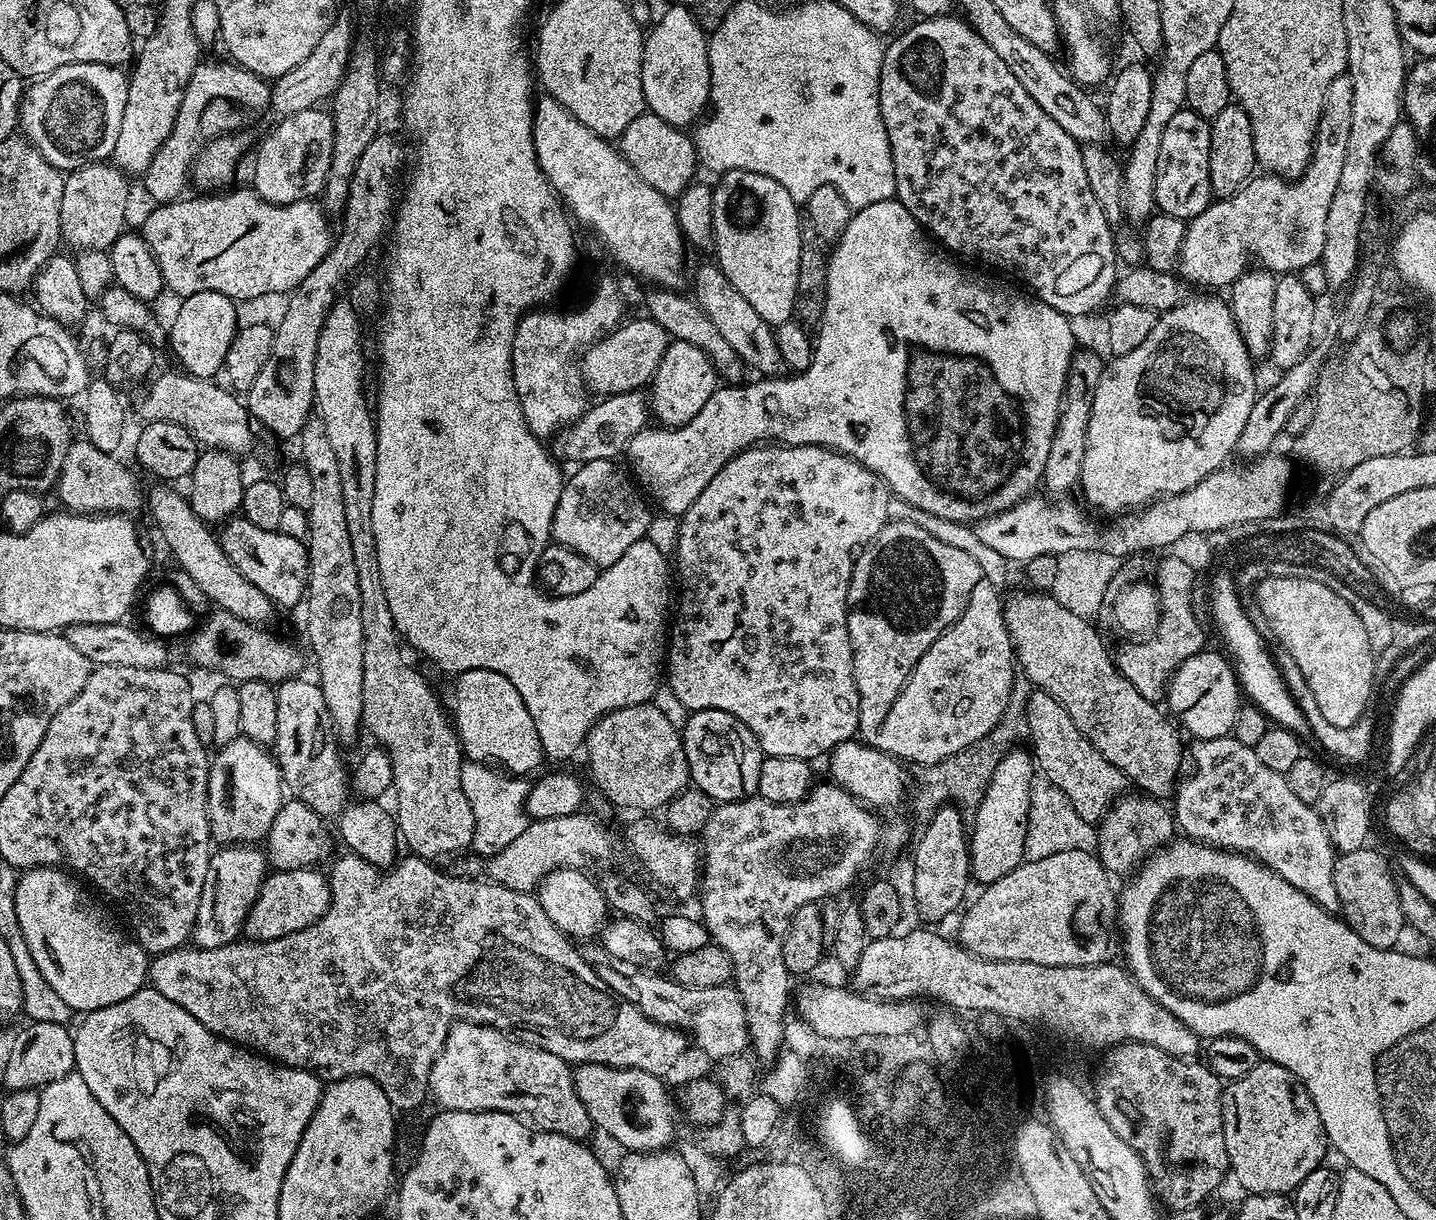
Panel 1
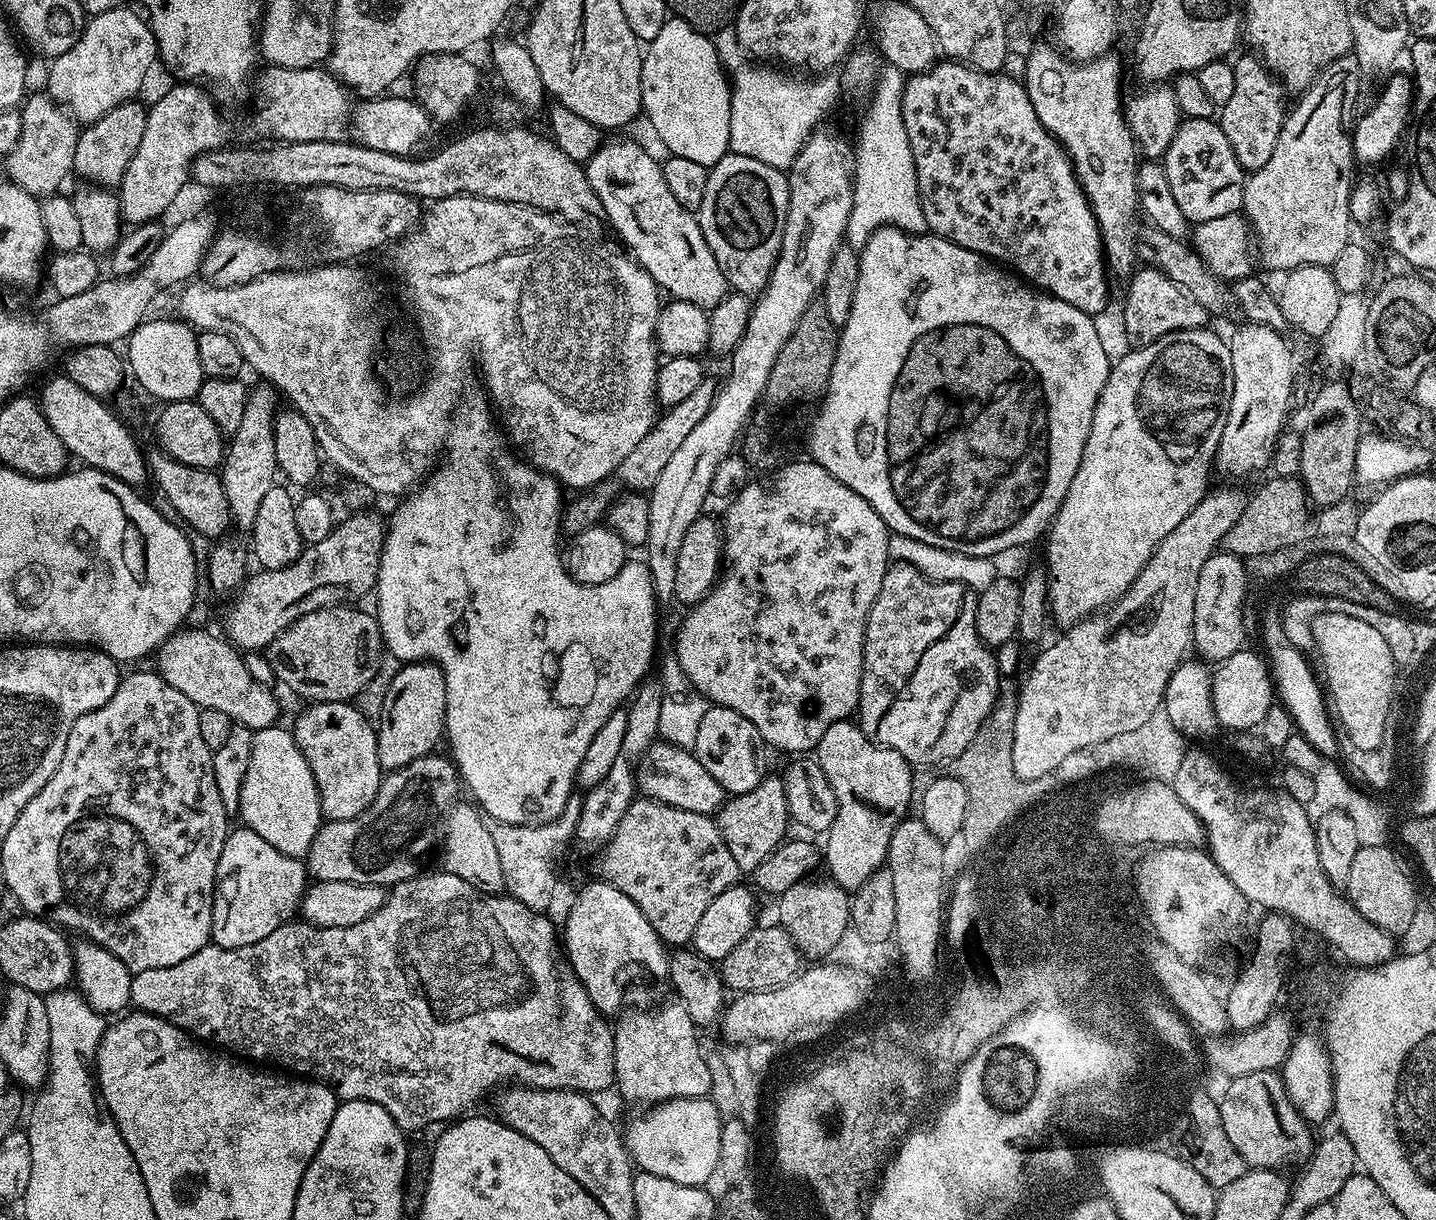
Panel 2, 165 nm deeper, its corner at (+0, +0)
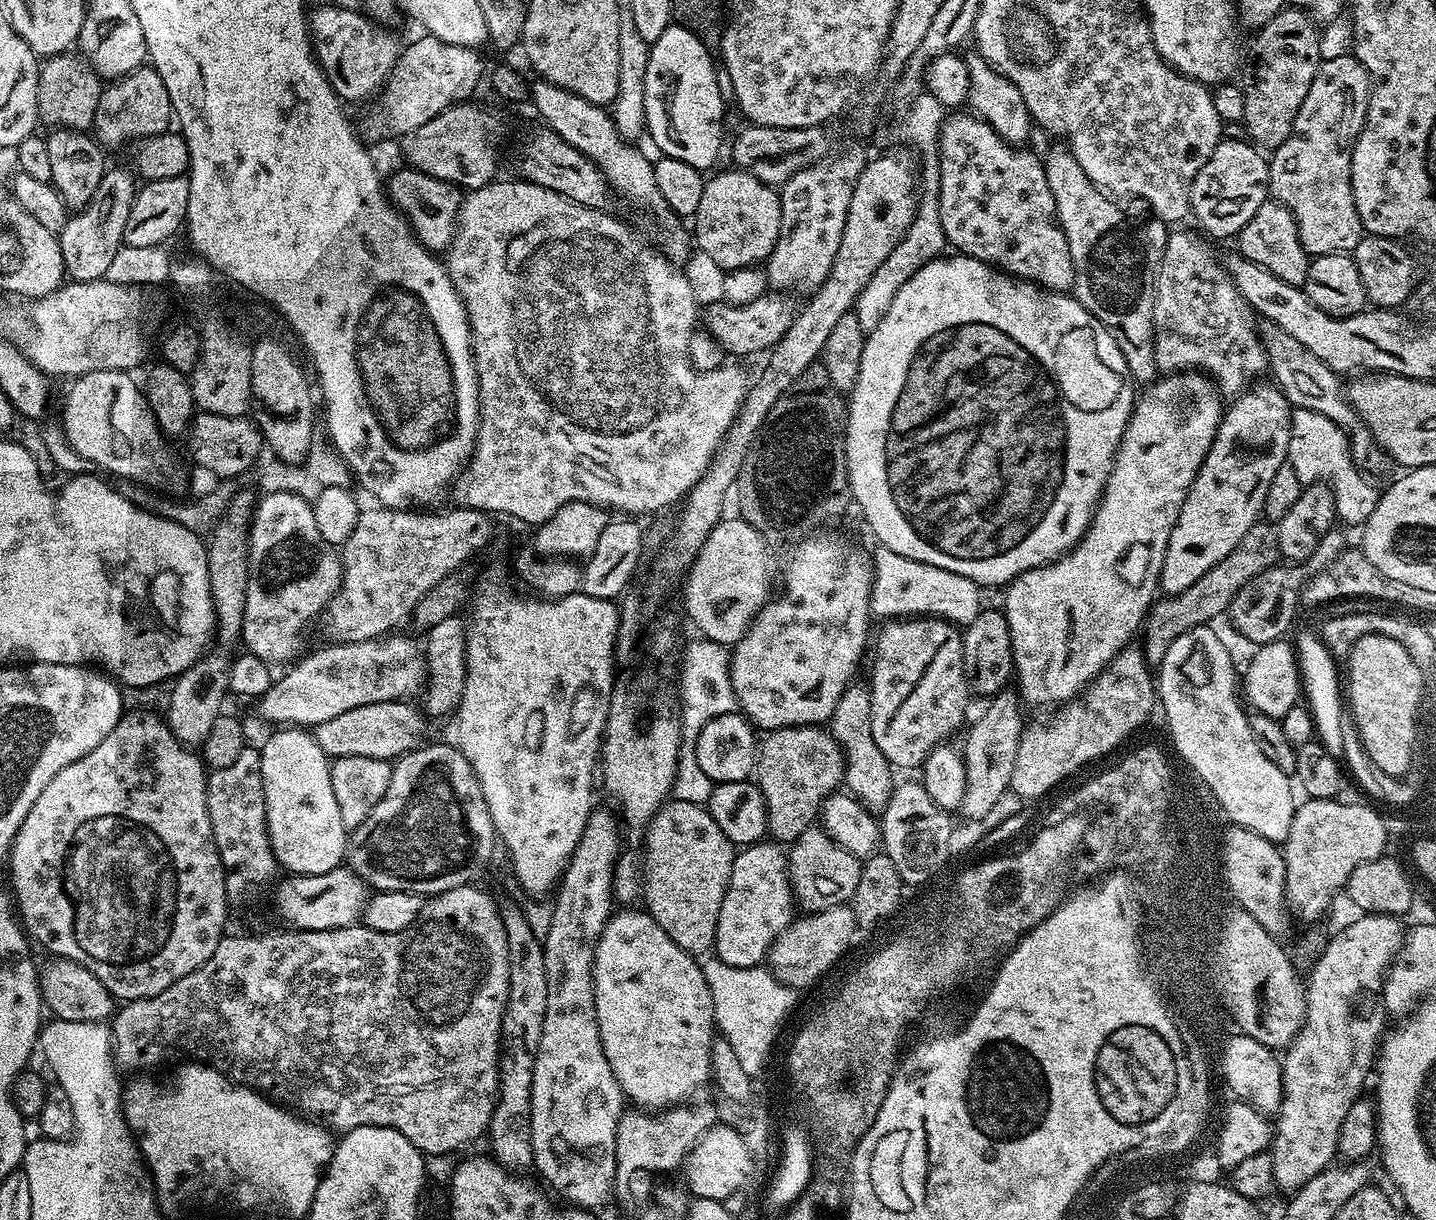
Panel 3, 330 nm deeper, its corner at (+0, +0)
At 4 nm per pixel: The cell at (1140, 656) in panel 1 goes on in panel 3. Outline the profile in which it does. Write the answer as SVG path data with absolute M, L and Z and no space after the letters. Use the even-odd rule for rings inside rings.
M1333 528L1324 534L1306 561L1292 565L1277 564L1260 572L1236 592L1229 604L1228 619L1246 639L1254 642L1253 645L1269 644L1288 634L1286 632L1294 620L1296 608L1300 606L1300 591L1316 575L1327 571L1346 548L1344 536L1338 530Z

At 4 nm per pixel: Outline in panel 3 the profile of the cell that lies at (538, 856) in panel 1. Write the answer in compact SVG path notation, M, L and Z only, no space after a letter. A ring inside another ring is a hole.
M672 798L654 814L642 833L642 904L648 915L670 934L670 938L682 950L700 958L713 951L716 943L718 910L722 910L722 898L728 889L732 864L736 860L734 845L718 830L718 822L709 814L707 807L694 802Z

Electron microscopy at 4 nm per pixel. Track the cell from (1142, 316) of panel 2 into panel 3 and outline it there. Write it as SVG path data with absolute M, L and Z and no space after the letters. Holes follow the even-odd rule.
M1172 230L1168 233L1168 241L1166 242L1166 250L1162 254L1162 262L1158 266L1158 274L1156 275L1156 289L1154 290L1154 318L1152 319L1152 337L1154 338L1154 354L1156 355L1156 366L1161 373L1171 374L1181 370L1199 370L1212 377L1217 388L1220 389L1220 395L1224 398L1235 398L1244 391L1245 388L1252 387L1261 379L1262 374L1265 375L1269 371L1267 352L1264 349L1264 343L1261 340L1261 333L1256 326L1254 313L1248 304L1240 296L1240 292L1234 286L1234 282L1228 276L1228 269L1223 263L1220 264L1204 249L1204 244L1196 236L1191 236L1188 232L1176 232L1180 230Z

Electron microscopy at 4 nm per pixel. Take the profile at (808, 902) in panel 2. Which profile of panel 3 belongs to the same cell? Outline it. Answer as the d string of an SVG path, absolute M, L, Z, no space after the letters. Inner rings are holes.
M813 826L803 831L792 842L787 857L793 897L805 913L825 911L851 901L858 886L861 859L834 843L823 827Z

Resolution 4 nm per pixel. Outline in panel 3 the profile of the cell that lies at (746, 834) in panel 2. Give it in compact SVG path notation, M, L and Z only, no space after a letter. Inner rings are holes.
M819 724L773 728L758 744L758 783L766 798L767 835L788 846L817 823L824 799L844 784L844 751L827 727Z

